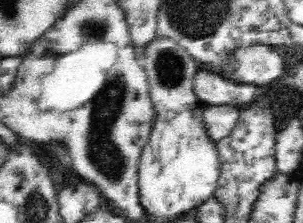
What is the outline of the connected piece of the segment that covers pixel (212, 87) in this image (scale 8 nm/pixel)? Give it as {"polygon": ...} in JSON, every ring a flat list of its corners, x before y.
{"polygon":[[200,69,195,75,195,94,199,95,205,105,242,107,255,102,265,87,250,84,239,84,229,80,227,76,214,74]]}

